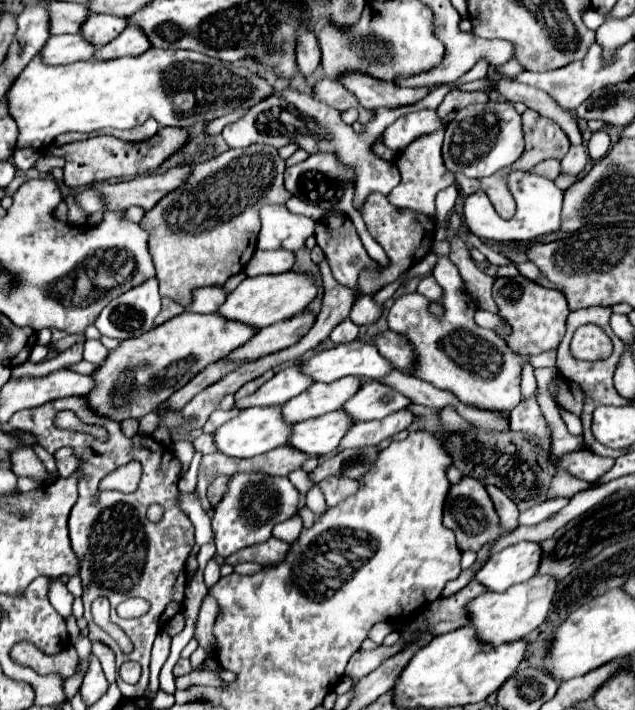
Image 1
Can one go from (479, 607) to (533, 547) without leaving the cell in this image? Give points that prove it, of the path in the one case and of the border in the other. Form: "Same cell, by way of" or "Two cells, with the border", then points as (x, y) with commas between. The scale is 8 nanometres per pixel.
Two cells, with the border (487, 591), (505, 592), (508, 588), (511, 588), (516, 584), (526, 582), (526, 580), (531, 580), (534, 576), (537, 576), (538, 574)

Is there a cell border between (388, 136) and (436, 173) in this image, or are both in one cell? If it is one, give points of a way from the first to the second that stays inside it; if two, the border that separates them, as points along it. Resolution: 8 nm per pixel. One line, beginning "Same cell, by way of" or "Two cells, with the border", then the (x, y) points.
Two cells, with the border (397, 153), (405, 150), (413, 141), (418, 140), (419, 137), (445, 131)

